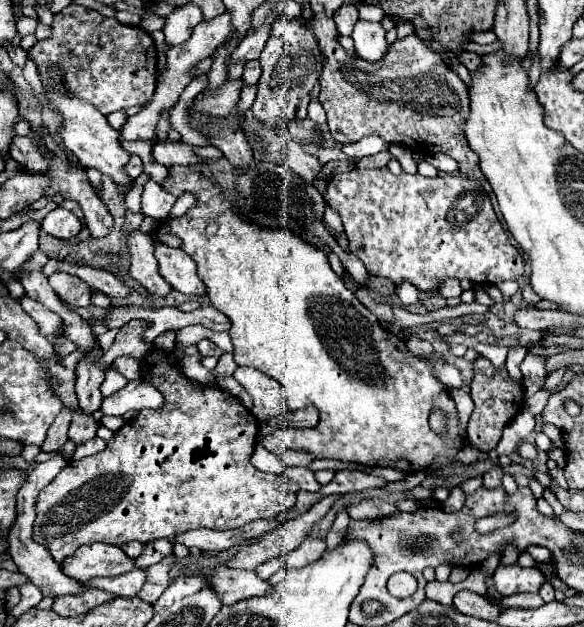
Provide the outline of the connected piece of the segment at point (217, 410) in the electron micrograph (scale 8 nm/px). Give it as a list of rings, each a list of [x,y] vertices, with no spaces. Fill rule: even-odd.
[[[153,348],[141,362],[143,380],[163,394],[163,406],[159,410],[141,410],[131,422],[125,422],[125,426],[115,432],[103,452],[81,460],[69,460],[53,482],[39,492],[33,538],[37,544],[45,546],[57,562],[75,554],[79,546],[93,542],[121,546],[137,540],[145,544],[157,538],[173,538],[175,534],[193,528],[231,530],[295,508],[299,486],[285,474],[265,474],[249,462],[257,444],[259,422],[235,396],[209,384],[189,380],[173,352]]]

